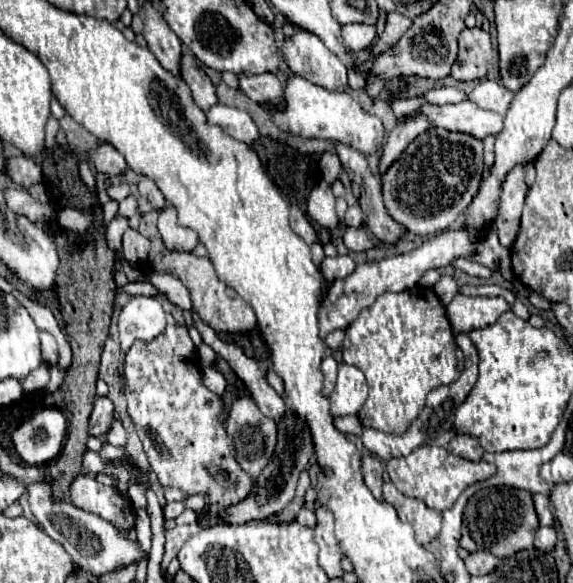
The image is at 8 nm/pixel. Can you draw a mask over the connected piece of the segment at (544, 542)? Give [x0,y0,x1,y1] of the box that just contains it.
[535,527,557,551]

